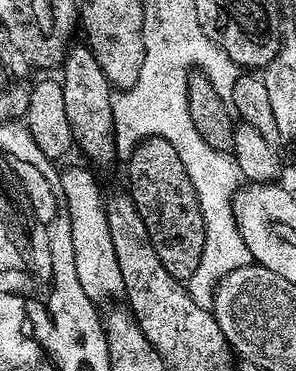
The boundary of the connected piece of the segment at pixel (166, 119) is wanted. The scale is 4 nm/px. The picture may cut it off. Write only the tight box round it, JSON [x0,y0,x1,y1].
[112,31,253,308]

